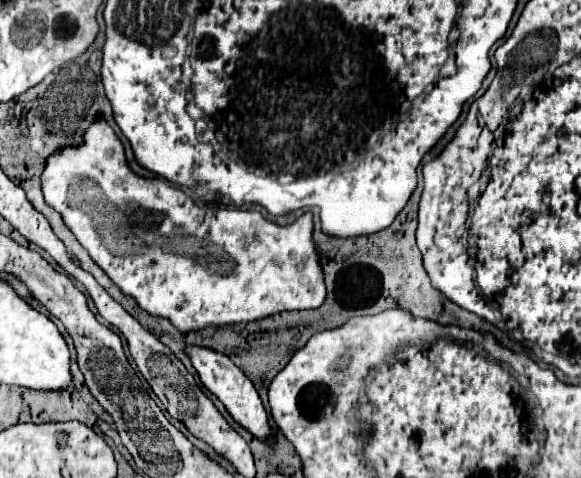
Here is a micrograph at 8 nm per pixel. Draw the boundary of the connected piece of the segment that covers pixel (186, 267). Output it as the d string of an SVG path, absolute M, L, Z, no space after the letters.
M103 117L95 119L83 133L81 143L79 145L69 145L69 147L57 147L55 153L51 153L45 161L45 169L39 177L41 181L41 191L43 197L47 201L49 207L53 207L61 217L63 223L69 227L69 231L77 237L77 241L89 251L89 257L109 275L109 279L123 289L125 295L131 295L137 305L147 311L149 315L155 317L163 317L171 323L175 323L183 333L189 331L201 331L205 327L221 327L221 325L235 325L235 323L251 323L257 319L265 319L283 311L295 311L295 309L315 309L321 307L325 301L325 277L323 277L323 265L321 265L321 257L317 251L317 245L313 241L313 216L307 212L295 223L291 225L277 225L273 221L263 219L263 215L259 211L221 211L221 207L207 207L207 205L197 205L193 203L183 191L175 189L175 187L167 187L163 179L155 179L155 177L141 177L137 173L133 173L133 169L127 163L125 157L125 147L119 141L119 137L115 135L115 131L111 129L111 125L107 125L107 121Z

